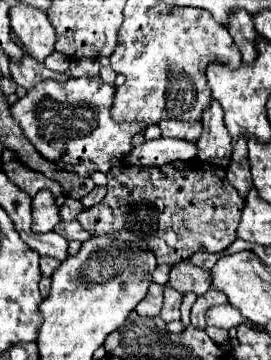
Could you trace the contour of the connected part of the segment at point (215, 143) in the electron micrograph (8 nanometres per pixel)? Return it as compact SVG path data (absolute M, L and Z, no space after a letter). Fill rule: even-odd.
M213 100L209 104L209 108L203 112L203 134L197 142L199 148L199 160L205 160L213 166L221 166L227 168L227 164L231 162L231 136L223 124L223 110L219 108L219 104Z

